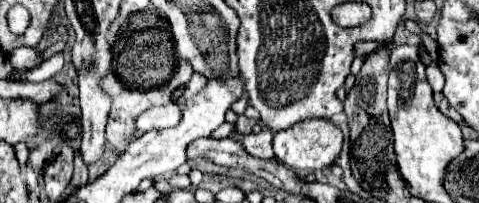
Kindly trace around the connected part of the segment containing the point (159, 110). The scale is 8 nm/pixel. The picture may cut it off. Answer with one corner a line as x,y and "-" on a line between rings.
170,103
164,107
150,107
136,119
136,127
138,127
138,133
142,135
152,129
168,129
170,125
178,125
180,117
182,117
182,109
176,103

